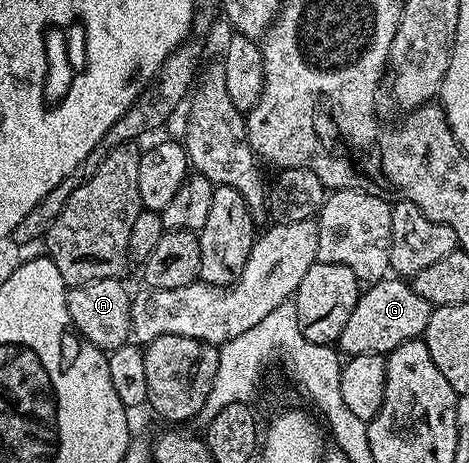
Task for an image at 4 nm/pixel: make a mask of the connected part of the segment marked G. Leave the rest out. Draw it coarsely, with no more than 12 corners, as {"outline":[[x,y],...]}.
{"outline":[[399,277],[360,294],[337,347],[388,356],[418,339],[433,305]]}

